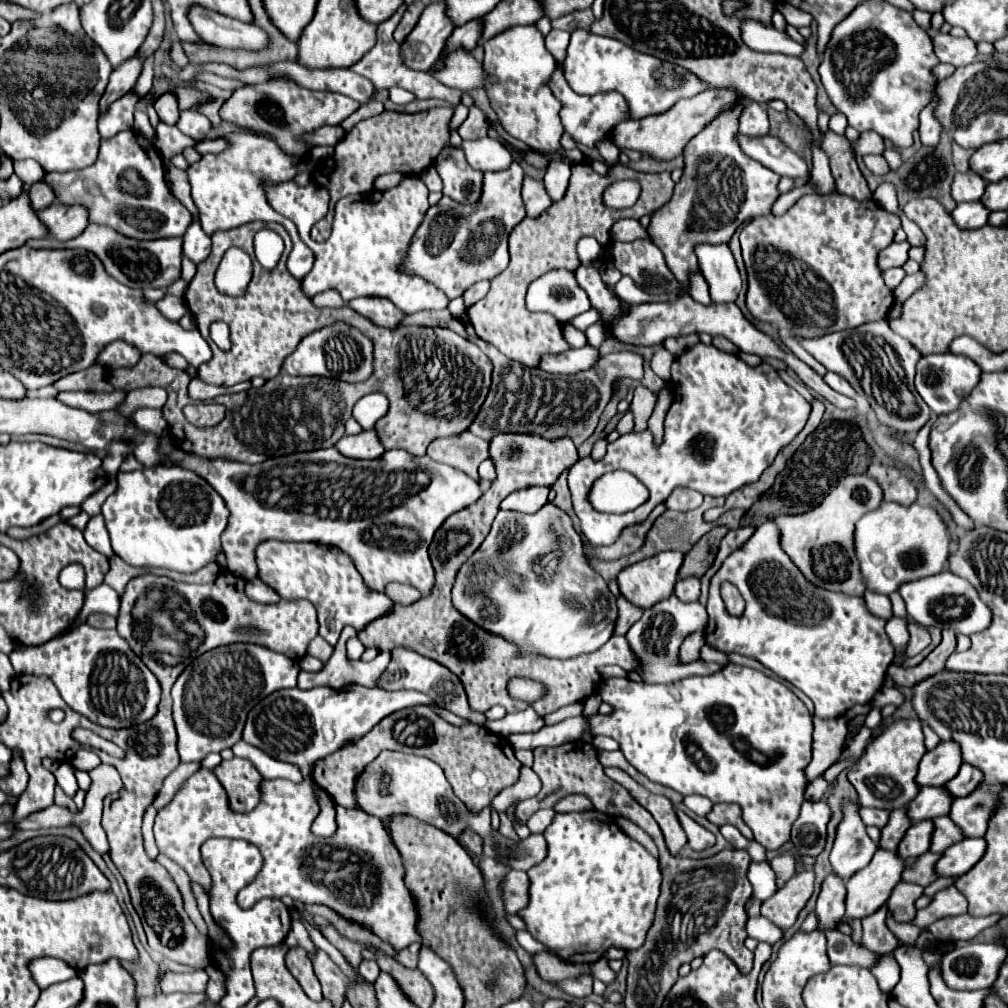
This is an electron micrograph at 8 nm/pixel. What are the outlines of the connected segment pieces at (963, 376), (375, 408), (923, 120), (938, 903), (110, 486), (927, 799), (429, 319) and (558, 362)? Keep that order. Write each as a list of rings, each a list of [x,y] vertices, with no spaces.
[[[954,353],[926,355],[916,365],[916,389],[936,415],[944,415],[944,413],[950,413],[950,411],[958,409],[962,399],[978,383],[980,373],[982,373],[980,367],[972,359],[968,359],[964,355],[954,355]]]
[[[370,393],[364,395],[356,405],[354,405],[354,413],[352,417],[362,425],[364,431],[372,429],[374,423],[384,417],[388,411],[388,399],[382,393]]]
[[[928,105],[920,113],[920,141],[926,147],[936,147],[940,141],[940,133],[942,133],[938,119],[932,115],[932,109],[934,109],[934,105]]]
[[[952,885],[952,887],[938,891],[934,895],[932,903],[926,909],[916,911],[916,917],[910,923],[920,927],[920,929],[926,929],[924,923],[930,925],[936,919],[942,919],[942,917],[948,917],[948,915],[962,915],[962,913],[966,913],[966,907],[968,907],[966,897]]]
[[[108,479],[108,483],[106,483],[100,491],[96,491],[94,495],[90,495],[90,497],[80,505],[80,509],[86,511],[90,517],[98,515],[102,503],[104,503],[104,501],[114,493],[114,491],[116,491],[116,479]]]
[[[920,789],[920,793],[916,795],[916,799],[912,799],[906,807],[908,811],[908,819],[912,823],[918,823],[918,821],[932,821],[936,817],[942,817],[942,815],[948,815],[950,811],[950,805],[952,805],[952,797],[946,793],[946,789]]]
[[[438,311],[438,313],[416,313],[416,317],[404,317],[400,325],[430,325],[430,327],[444,327],[444,329],[452,329],[454,333],[470,339],[464,331],[464,323],[454,319],[448,311]]]
[[[582,347],[582,349],[568,349],[564,353],[556,355],[544,355],[538,363],[540,371],[546,373],[558,373],[558,375],[572,375],[578,371],[584,371],[592,367],[598,359],[598,349],[594,347]]]

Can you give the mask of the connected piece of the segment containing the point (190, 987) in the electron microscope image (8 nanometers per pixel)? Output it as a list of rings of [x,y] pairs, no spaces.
[[[204,969],[190,973],[168,973],[159,979],[160,988],[165,994],[174,992],[204,993],[208,985],[208,973]]]

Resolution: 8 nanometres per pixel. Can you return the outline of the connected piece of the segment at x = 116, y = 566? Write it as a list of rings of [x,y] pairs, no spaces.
[[[112,555],[110,557],[110,571],[106,573],[106,579],[104,581],[110,587],[114,587],[118,595],[124,595],[124,589],[126,589],[128,581],[132,581],[134,577],[140,577],[140,575],[148,575],[148,573],[152,573],[152,569],[126,565],[118,555]]]

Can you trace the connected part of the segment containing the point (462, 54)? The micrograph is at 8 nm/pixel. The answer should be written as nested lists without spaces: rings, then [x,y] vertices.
[[[458,49],[450,55],[446,55],[444,61],[444,69],[442,71],[432,71],[432,75],[448,85],[448,87],[458,87],[460,91],[468,91],[474,87],[484,87],[486,81],[494,81],[488,79],[484,73],[484,67],[464,49]]]

